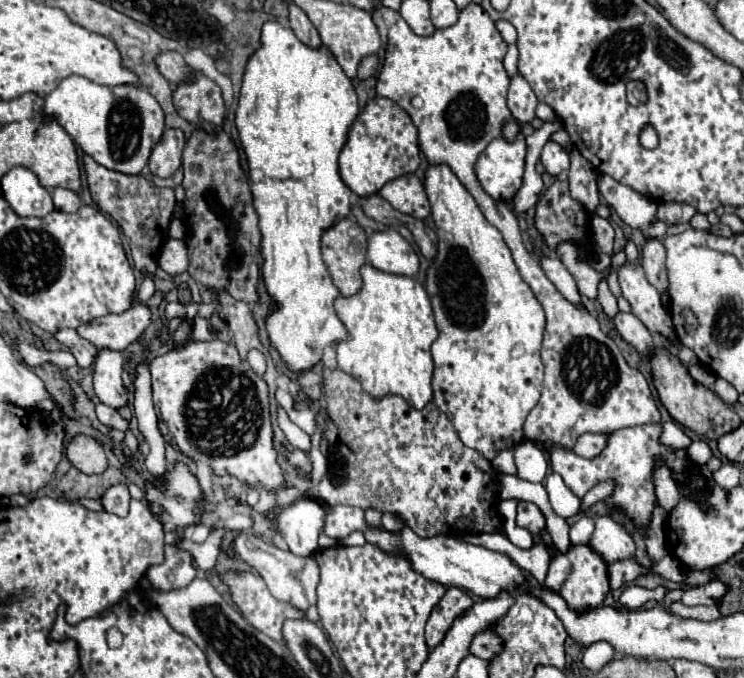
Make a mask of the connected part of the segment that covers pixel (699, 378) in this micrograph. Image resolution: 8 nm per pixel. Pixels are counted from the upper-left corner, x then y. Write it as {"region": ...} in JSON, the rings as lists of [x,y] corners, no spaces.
{"region":[[[691,364],[691,366],[689,366],[689,374],[691,374],[691,378],[693,378],[695,382],[699,382],[699,384],[703,384],[703,386],[711,386],[711,384],[715,382],[715,374],[707,372],[701,364]]]}

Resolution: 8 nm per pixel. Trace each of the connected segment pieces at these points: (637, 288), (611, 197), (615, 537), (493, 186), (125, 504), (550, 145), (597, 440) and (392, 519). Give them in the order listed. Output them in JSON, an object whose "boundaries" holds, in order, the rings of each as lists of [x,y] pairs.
{"boundaries":[[[[625,264],[617,270],[619,284],[625,300],[631,304],[633,314],[647,326],[649,332],[669,336],[673,334],[673,322],[669,312],[661,306],[659,292],[649,284],[641,264]]],[[[599,176],[599,192],[607,204],[621,216],[631,228],[639,228],[645,238],[663,238],[667,226],[663,222],[651,224],[657,212],[657,200],[643,196],[625,184],[619,184],[611,176]]],[[[611,514],[603,516],[597,522],[597,528],[591,538],[591,548],[605,558],[607,564],[613,564],[623,558],[635,556],[635,540]]],[[[523,132],[517,134],[515,140],[507,140],[505,136],[495,138],[487,150],[479,156],[477,164],[475,164],[475,174],[477,180],[481,182],[483,190],[493,196],[495,200],[507,202],[515,196],[515,192],[521,188],[521,176],[523,176],[523,166],[525,166],[525,136]]],[[[117,484],[117,486],[111,486],[103,496],[101,496],[101,502],[103,502],[103,510],[109,512],[109,514],[115,514],[115,516],[127,516],[129,512],[129,490],[127,490],[127,484]]],[[[551,140],[543,148],[541,162],[551,176],[563,176],[569,170],[569,156],[565,148],[561,148],[557,142],[551,142]]],[[[601,432],[601,434],[583,434],[583,436],[579,436],[573,452],[577,456],[583,456],[583,458],[595,458],[607,446],[607,436],[609,434],[605,434],[605,432]]],[[[387,512],[383,514],[383,528],[387,528],[389,532],[399,532],[399,528],[405,528],[405,522],[399,516]]]]}

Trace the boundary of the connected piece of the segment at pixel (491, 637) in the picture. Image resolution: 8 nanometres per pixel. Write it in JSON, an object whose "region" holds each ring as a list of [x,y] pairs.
{"region":[[[485,630],[485,632],[479,632],[473,640],[471,640],[471,646],[469,646],[469,652],[473,656],[479,656],[483,660],[491,660],[499,650],[501,650],[501,638],[497,634],[493,634],[491,630]]]}

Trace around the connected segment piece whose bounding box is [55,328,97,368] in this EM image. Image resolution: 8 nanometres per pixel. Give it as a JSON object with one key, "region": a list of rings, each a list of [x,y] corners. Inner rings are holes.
{"region":[[[61,328],[59,332],[55,332],[55,338],[69,348],[70,352],[76,358],[78,366],[81,366],[81,368],[89,368],[93,364],[97,348],[91,342],[83,340],[75,330]]]}

